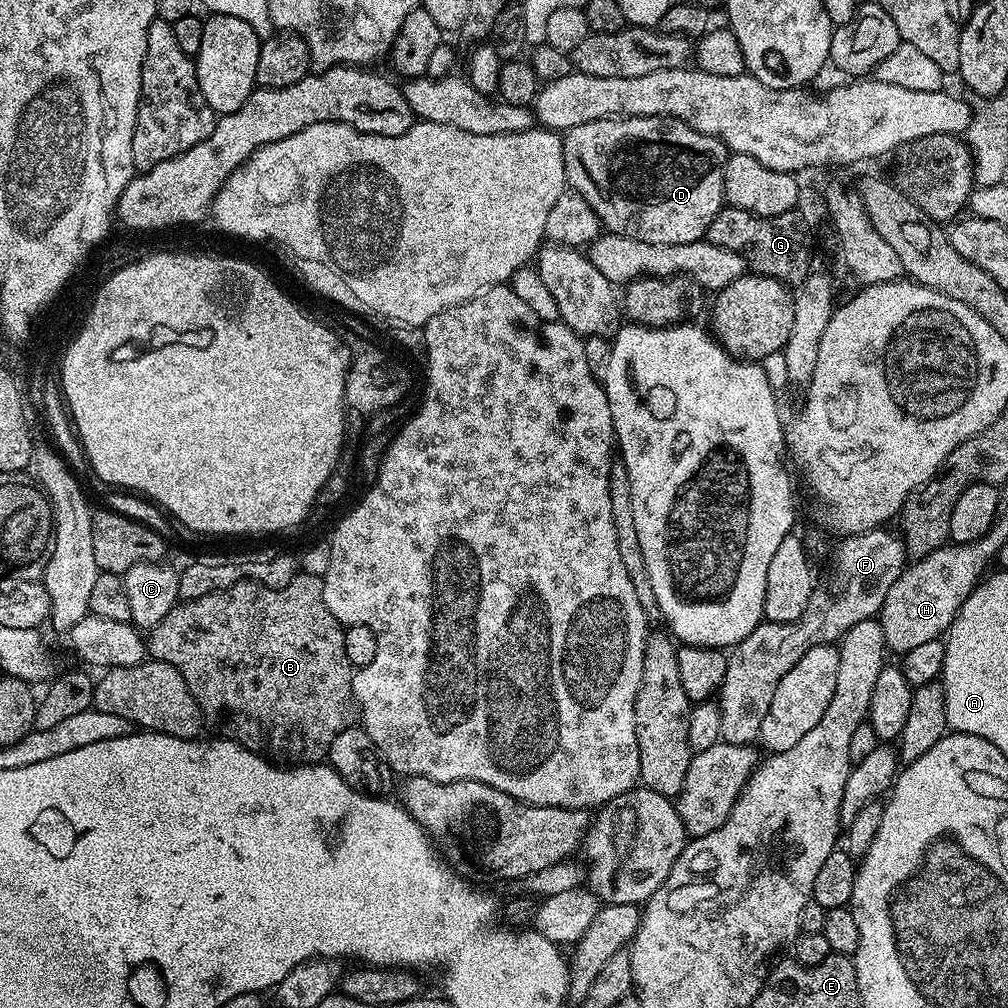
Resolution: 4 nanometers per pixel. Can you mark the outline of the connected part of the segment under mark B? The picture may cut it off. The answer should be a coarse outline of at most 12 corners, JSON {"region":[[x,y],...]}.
{"region":[[321,577],[177,603],[146,652],[217,737],[327,761],[358,720]]}

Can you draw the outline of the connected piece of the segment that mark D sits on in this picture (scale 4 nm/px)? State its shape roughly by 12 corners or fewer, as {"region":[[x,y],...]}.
{"region":[[673,116],[563,133],[603,231],[698,242],[729,151]]}

